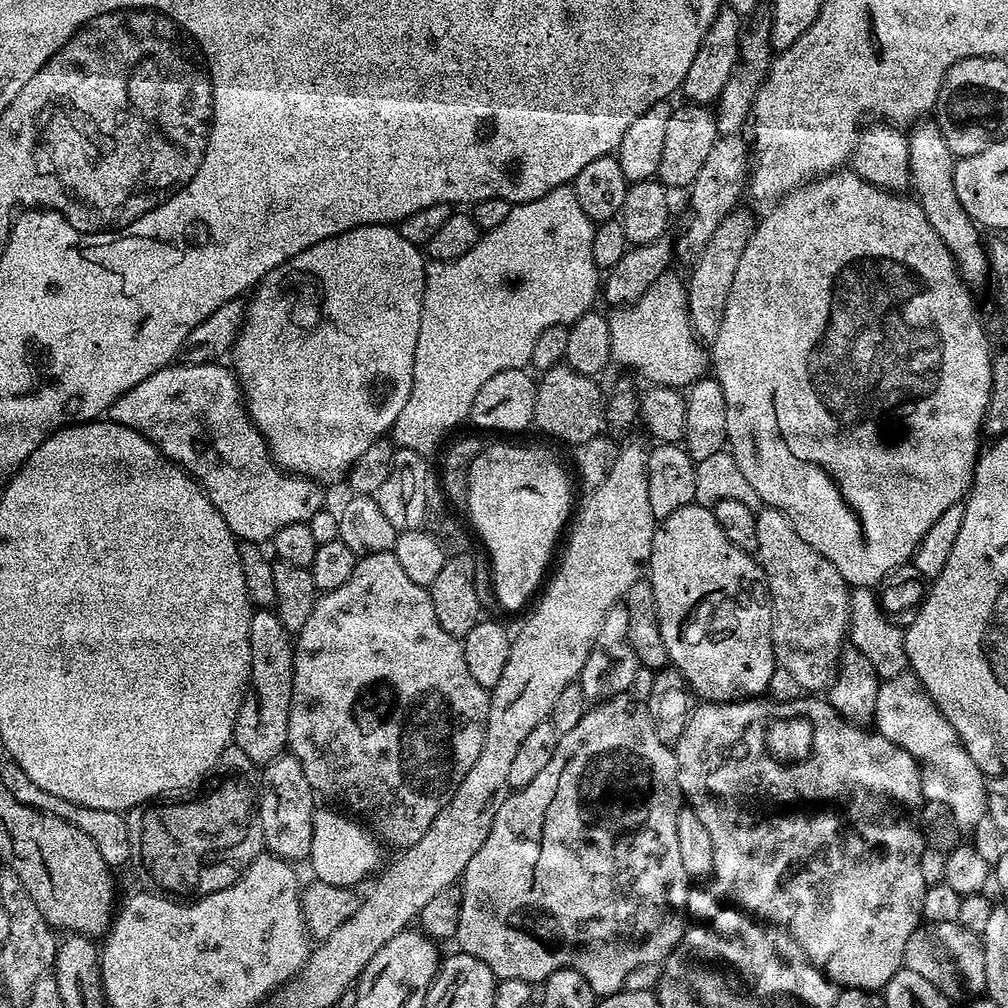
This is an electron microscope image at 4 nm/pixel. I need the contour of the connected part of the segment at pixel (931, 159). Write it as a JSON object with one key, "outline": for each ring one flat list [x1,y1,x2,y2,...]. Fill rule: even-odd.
{"outline":[[925,118,913,125,907,133,910,146,910,170,912,171,911,189,916,190,915,199,922,206,930,226,942,238,946,250,956,260,956,270,965,284,989,283,989,249,984,242,981,229,976,221,966,214,962,202,958,202,958,190,954,190,954,170,956,160,950,146,946,146,946,138,942,138,942,130,935,119]]}

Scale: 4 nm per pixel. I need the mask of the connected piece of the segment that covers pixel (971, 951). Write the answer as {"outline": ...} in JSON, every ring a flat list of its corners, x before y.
{"outline":[[956,922,921,923,920,927,914,930,914,934,910,934,910,942,906,942,904,967,919,977,926,978,930,986,934,986,953,1002,975,997,984,991,985,969,982,966,979,935]]}

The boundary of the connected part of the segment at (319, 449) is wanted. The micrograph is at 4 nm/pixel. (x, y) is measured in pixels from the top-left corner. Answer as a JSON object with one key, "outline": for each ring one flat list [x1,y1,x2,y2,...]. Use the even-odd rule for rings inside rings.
{"outline":[[367,224,361,228,351,228,334,238,326,238,306,250,302,254,294,254,286,262,282,262,270,274,256,285,246,304,244,325,236,339,236,347,230,353,230,364,237,380,240,381,244,393,248,415,257,430,264,436,268,444,268,453,272,460,285,473,303,476,316,481,321,486,336,484,345,479,352,467,358,462,366,450,376,440,381,439,391,429,392,423,402,414,402,406,406,406,406,398,412,396,414,382,414,346,418,346,418,330,422,326,422,298,424,297,424,270,426,256,417,245,406,242,402,238,399,227,386,224],[380,376,388,376,388,389,384,392,384,404,376,404,376,383]]}

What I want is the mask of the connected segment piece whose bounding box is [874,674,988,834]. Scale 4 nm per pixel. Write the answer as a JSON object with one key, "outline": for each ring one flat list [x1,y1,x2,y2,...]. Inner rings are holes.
{"outline":[[911,674,890,677,878,690,875,731,906,750,920,767,920,795,927,803,941,804,952,816,957,833,971,834,978,822,986,819,988,805,984,802,986,777,974,766,974,760,966,754,964,743,958,738,954,726,938,710,928,697,920,679]]}

